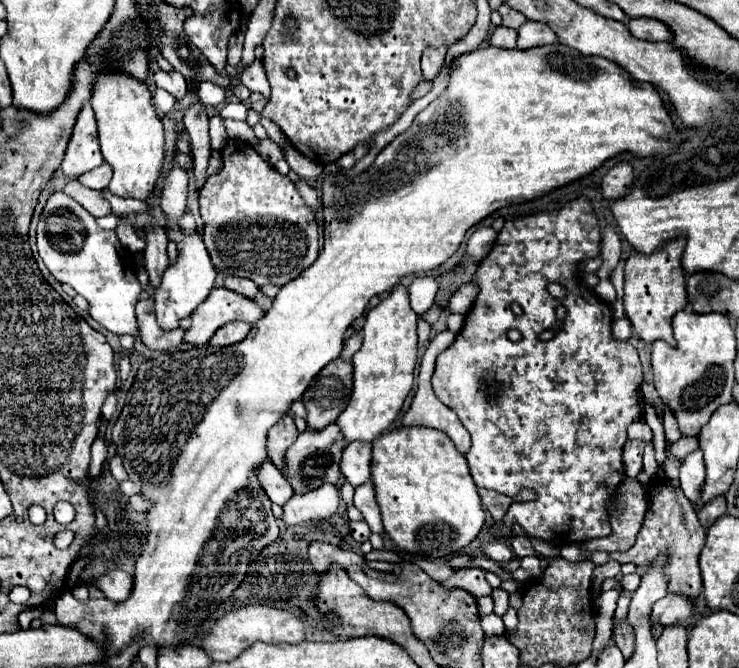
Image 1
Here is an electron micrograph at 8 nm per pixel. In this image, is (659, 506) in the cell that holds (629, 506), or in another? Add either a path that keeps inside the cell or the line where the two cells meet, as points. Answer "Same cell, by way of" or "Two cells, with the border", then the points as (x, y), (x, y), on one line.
Two cells, with the border (580, 545), (585, 551), (591, 552), (607, 551), (615, 553), (630, 550), (635, 545), (637, 536), (645, 521), (650, 502), (648, 488)

